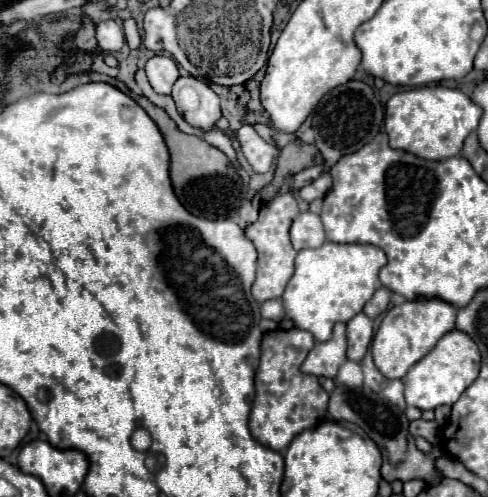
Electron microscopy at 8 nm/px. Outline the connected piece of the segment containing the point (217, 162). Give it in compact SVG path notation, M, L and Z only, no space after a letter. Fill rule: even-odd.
M144 95L136 97L140 107L154 119L158 129L164 135L164 141L170 151L170 179L172 179L172 189L178 197L178 201L196 217L206 217L206 219L226 219L232 217L242 201L242 179L230 165L228 157L208 145L204 139L196 135L186 135L182 133L176 123L168 117L168 113L154 103L150 103Z

